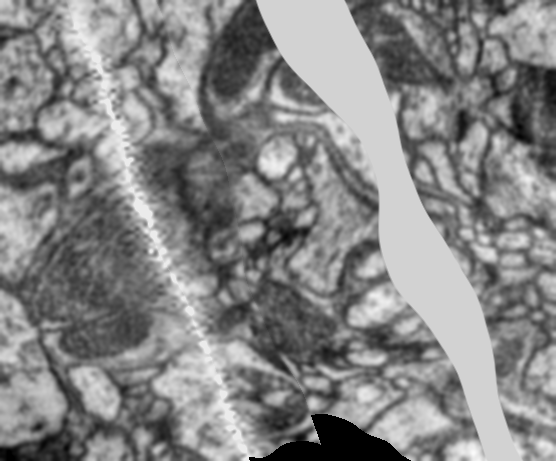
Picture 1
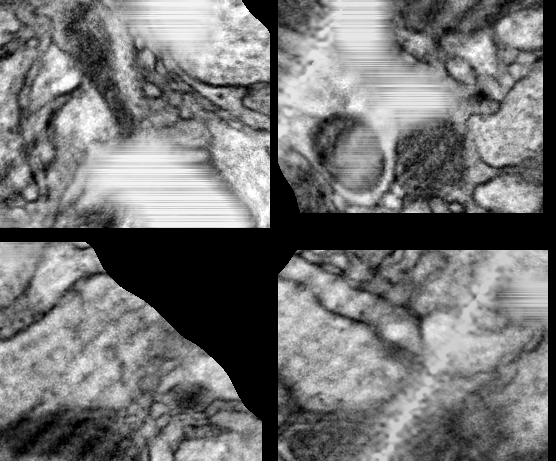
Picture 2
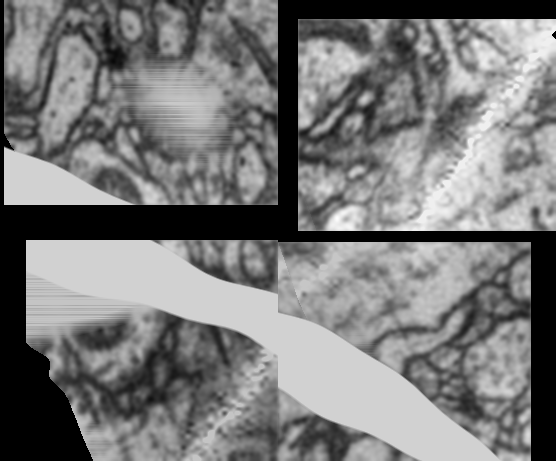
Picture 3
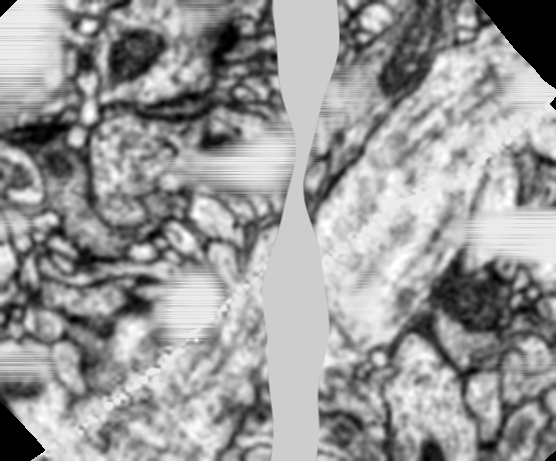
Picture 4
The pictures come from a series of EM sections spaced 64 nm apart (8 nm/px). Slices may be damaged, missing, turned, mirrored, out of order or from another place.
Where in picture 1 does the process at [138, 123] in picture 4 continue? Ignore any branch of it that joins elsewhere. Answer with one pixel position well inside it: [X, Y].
[322, 255]

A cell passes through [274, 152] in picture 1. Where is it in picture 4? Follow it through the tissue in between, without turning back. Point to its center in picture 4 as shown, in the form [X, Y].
[310, 183]

